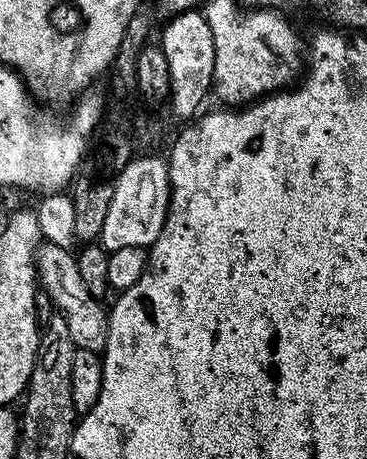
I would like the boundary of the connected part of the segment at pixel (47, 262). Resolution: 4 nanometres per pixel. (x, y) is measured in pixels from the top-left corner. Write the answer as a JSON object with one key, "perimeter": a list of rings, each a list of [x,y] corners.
{"perimeter":[[[43,241],[36,251],[36,278],[41,289],[54,301],[57,313],[64,316],[68,324],[68,336],[72,336],[75,347],[88,352],[101,354],[108,340],[108,320],[110,319],[107,307],[84,288],[84,280],[80,280],[77,261],[66,262],[67,247],[57,246]]]}

